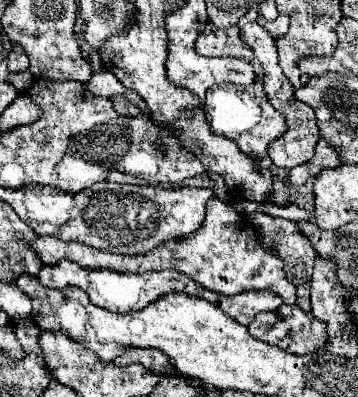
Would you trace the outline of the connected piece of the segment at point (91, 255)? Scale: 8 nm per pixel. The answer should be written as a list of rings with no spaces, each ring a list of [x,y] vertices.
[[[218,198],[210,200],[206,210],[206,220],[202,228],[186,240],[170,240],[170,244],[162,244],[162,248],[154,248],[146,256],[122,256],[122,254],[110,254],[100,252],[96,248],[90,248],[80,242],[62,242],[54,236],[42,236],[38,238],[32,248],[38,252],[44,264],[56,264],[60,260],[72,260],[84,268],[108,268],[116,272],[148,272],[148,270],[178,270],[204,288],[234,296],[244,290],[270,290],[276,292],[284,304],[296,302],[296,288],[286,280],[286,274],[282,270],[284,262],[280,256],[274,256],[274,252],[266,250],[254,230],[254,226],[248,222],[246,216],[238,214],[236,208],[228,202],[222,202]]]

